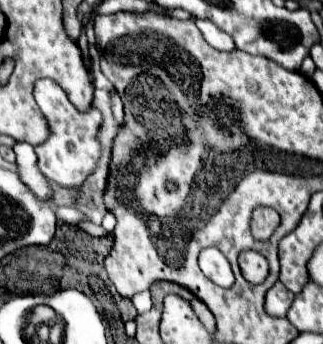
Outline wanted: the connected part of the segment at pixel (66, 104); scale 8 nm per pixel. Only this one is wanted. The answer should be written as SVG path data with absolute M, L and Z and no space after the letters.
M43 78L35 84L35 100L47 118L49 124L49 136L43 144L35 146L35 154L39 158L39 166L51 168L51 172L45 172L53 182L57 182L63 188L81 188L89 174L97 168L97 162L101 158L101 142L99 142L99 128L103 124L101 112L91 106L87 112L79 112L67 98L67 94L57 86L53 80Z

